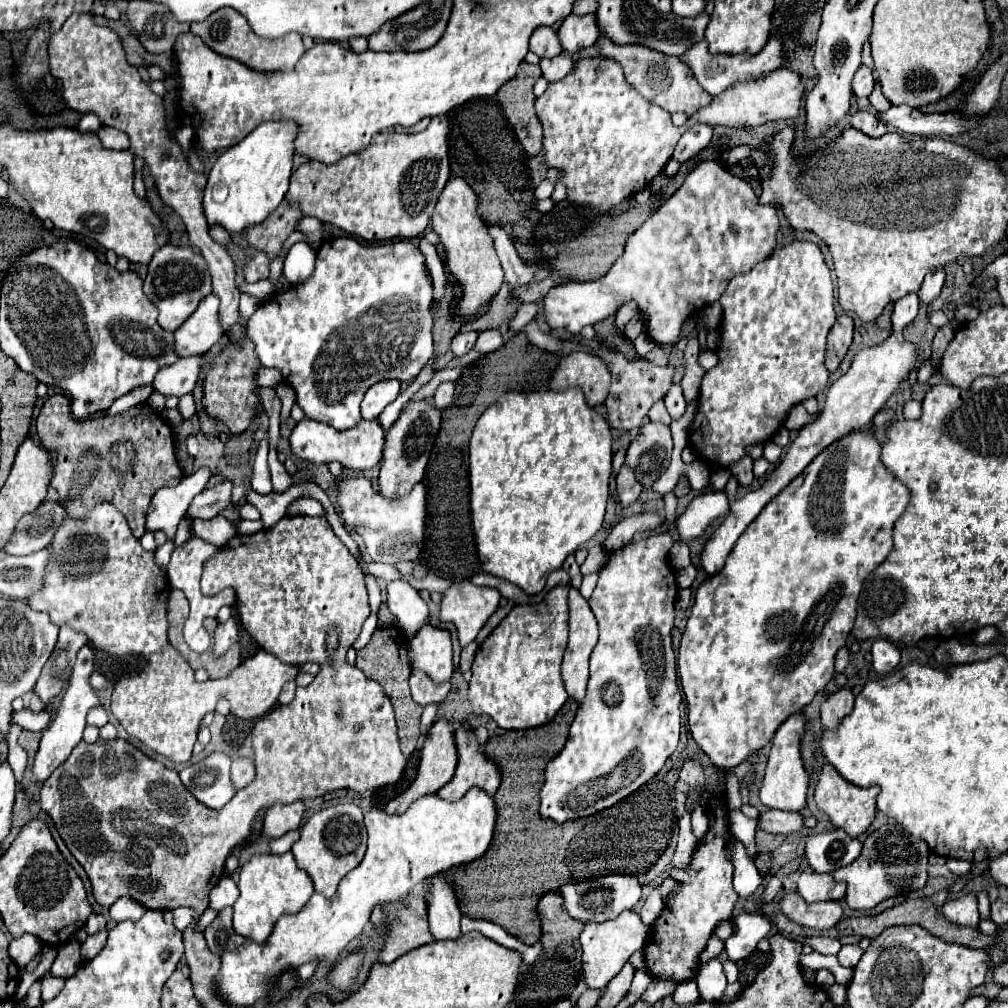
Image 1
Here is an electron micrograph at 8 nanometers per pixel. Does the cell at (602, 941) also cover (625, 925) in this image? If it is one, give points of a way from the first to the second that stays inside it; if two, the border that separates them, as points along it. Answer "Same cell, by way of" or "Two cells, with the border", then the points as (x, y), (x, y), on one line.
Same cell, by way of (615, 935)

